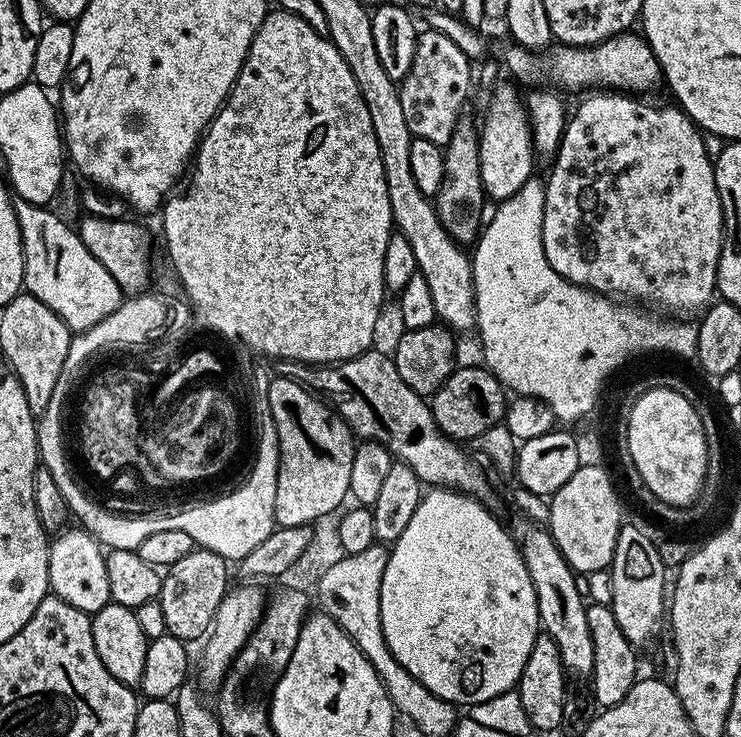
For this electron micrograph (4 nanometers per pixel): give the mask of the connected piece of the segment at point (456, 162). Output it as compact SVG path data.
M461 115L457 119L448 143L443 145L442 151L444 154L442 182L434 197L436 217L457 244L472 246L476 244L482 231L486 193L480 169L480 137L477 125L472 125L470 117Z

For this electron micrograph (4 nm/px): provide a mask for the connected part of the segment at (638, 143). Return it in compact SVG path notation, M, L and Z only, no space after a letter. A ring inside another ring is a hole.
M600 90L585 96L588 97L577 106L576 113L573 116L571 113L570 119L565 123L564 136L554 153L556 165L544 184L542 242L550 266L554 266L557 274L571 284L580 284L593 292L617 294L616 292L628 292L631 288L637 288L646 299L657 300L660 304L668 304L672 299L676 299L684 308L703 309L716 292L716 267L720 257L720 243L724 241L724 215L718 198L716 170L713 157L708 157L708 148L703 140L705 137L679 107L673 106L665 112L659 112L648 104L639 104L636 98L620 90Z

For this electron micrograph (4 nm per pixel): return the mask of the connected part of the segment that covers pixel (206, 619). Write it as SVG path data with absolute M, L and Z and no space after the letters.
M196 548L165 571L158 602L165 615L167 635L185 642L199 641L207 635L217 608L230 586L228 568L229 563L217 552Z

